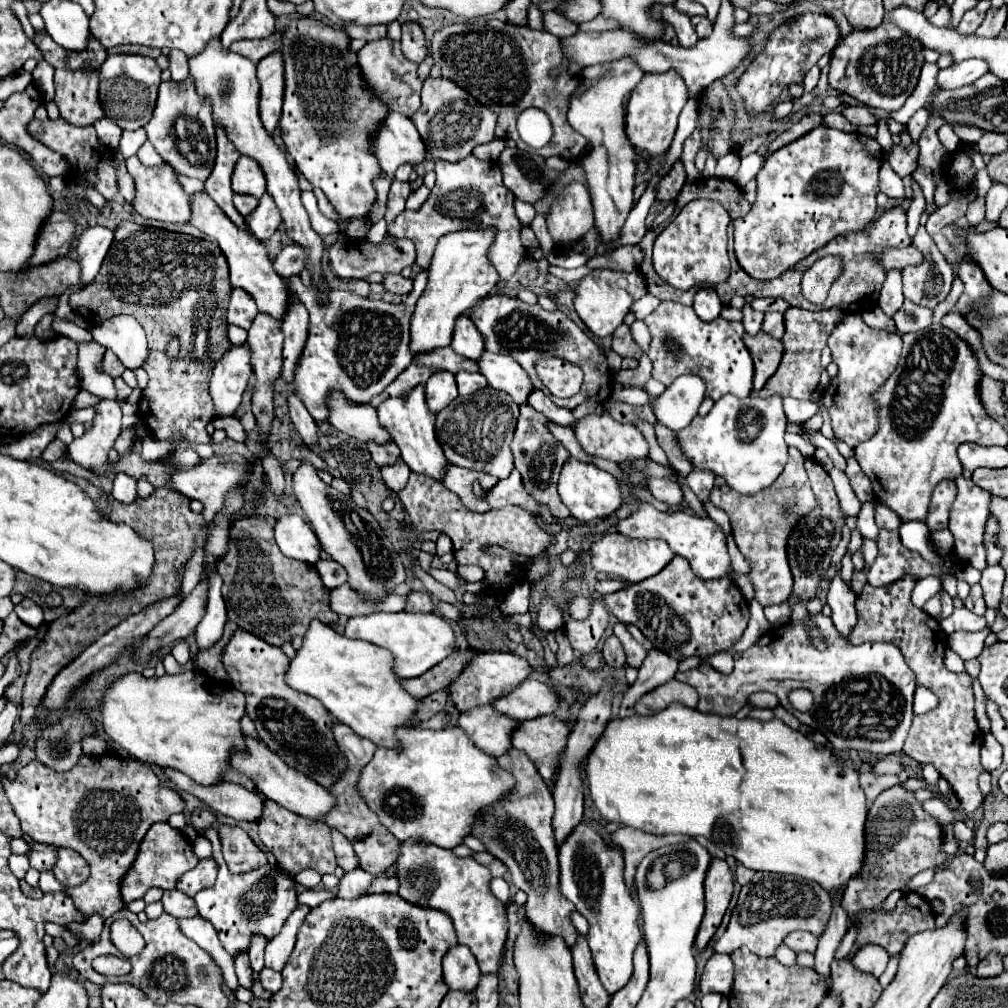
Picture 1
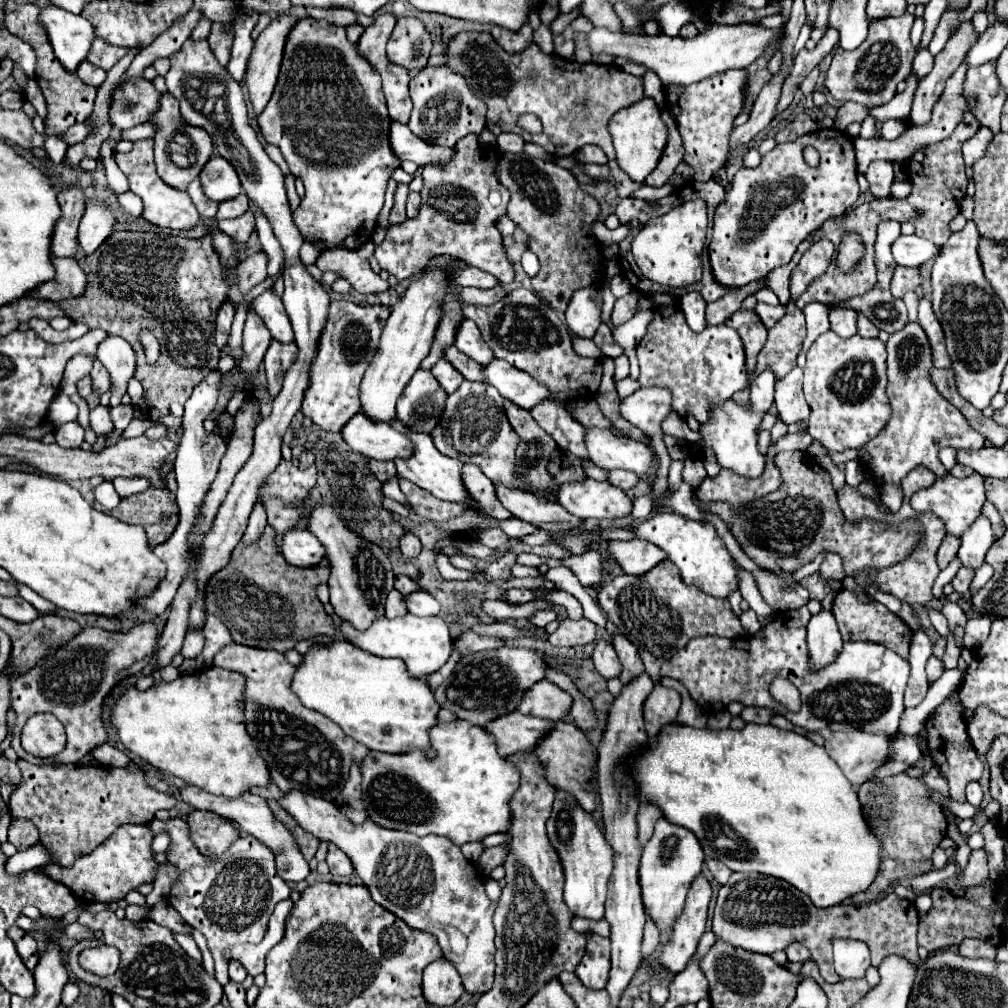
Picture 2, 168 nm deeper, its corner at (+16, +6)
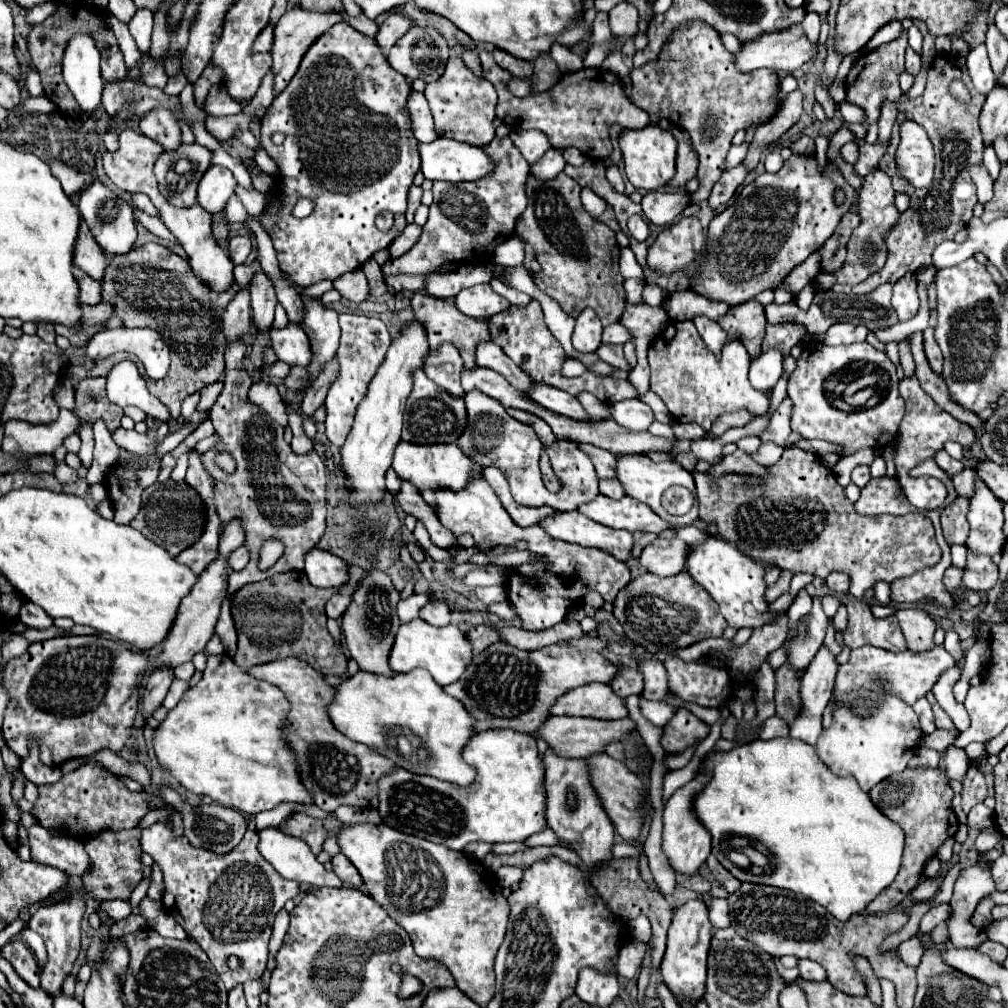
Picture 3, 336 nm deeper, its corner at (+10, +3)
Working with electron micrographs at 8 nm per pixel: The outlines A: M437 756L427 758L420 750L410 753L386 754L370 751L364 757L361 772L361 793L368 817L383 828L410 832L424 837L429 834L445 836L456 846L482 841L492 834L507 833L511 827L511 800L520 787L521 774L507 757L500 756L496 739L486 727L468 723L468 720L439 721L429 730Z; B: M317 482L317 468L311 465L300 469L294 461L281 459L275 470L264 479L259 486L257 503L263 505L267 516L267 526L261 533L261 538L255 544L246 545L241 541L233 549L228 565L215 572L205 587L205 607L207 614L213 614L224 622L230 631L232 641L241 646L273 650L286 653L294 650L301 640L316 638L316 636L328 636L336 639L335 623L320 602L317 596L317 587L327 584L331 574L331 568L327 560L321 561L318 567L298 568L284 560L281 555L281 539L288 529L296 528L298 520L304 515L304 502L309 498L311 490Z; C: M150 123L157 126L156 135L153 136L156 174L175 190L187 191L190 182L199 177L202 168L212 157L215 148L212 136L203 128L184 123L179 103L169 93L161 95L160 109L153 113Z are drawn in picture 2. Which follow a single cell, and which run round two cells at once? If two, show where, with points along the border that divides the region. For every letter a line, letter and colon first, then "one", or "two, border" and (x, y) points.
A: one
B: two, border (267, 525), (274, 530), (275, 546), (280, 553)
C: one

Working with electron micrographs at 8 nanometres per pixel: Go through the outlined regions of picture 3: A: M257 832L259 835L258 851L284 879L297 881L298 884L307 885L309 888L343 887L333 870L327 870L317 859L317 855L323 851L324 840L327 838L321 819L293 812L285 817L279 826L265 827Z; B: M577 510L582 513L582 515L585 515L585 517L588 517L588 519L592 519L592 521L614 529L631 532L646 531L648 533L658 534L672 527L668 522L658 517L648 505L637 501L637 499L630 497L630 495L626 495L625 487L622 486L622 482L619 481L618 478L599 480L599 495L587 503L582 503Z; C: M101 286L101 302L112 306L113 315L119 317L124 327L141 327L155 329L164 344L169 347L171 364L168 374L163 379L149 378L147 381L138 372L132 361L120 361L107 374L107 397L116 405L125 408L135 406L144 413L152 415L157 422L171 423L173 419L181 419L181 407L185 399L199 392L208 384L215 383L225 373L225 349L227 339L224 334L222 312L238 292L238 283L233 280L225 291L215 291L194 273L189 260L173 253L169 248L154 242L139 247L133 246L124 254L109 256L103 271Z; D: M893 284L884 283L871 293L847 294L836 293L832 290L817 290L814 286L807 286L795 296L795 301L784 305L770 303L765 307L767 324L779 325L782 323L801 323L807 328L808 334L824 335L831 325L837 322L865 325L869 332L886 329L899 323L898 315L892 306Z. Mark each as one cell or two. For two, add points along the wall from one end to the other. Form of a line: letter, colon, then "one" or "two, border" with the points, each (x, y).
A: two, border (278, 828), (288, 834), (298, 836), (316, 855)
B: two, border (624, 493), (620, 498), (611, 498), (605, 494), (599, 494)
C: two, border (147, 381), (147, 390), (169, 410), (169, 414), (173, 418)
D: two, border (816, 289), (810, 306), (807, 309), (801, 308), (795, 300)

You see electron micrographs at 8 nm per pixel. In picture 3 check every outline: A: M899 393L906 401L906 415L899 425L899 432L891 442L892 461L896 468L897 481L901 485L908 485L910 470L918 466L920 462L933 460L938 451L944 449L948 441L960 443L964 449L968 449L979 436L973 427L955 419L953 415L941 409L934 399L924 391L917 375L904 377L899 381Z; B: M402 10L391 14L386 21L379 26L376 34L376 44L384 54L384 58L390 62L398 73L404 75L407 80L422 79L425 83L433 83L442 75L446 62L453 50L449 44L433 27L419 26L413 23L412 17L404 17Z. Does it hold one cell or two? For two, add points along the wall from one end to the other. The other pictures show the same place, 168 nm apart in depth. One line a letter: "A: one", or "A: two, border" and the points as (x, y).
A: one
B: two, border (414, 23), (389, 50), (387, 58)

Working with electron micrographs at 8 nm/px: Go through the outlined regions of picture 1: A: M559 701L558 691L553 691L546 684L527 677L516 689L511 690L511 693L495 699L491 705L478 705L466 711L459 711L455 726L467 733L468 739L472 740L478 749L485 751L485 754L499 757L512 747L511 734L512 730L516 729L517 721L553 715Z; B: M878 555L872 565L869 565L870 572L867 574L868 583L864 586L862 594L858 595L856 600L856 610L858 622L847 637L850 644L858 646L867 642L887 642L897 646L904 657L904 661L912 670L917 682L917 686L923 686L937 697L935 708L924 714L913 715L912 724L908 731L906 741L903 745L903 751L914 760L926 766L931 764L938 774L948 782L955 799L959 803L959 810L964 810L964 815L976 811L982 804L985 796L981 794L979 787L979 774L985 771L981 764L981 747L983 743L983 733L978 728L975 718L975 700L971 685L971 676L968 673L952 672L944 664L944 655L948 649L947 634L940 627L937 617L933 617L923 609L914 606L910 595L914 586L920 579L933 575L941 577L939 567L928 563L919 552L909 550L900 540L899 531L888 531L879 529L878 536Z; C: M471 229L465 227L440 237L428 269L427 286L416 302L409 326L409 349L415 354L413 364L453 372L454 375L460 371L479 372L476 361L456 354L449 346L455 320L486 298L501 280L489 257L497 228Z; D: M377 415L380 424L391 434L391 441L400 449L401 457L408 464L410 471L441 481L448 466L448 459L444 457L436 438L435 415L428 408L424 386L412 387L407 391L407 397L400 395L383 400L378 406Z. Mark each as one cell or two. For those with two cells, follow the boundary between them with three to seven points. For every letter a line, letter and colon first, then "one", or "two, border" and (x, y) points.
A: two, border (491, 704), (494, 708), (516, 721)
B: two, border (919, 579), (912, 574), (905, 574), (885, 585), (876, 586), (869, 582)
C: two, border (448, 346), (445, 345), (415, 354)
D: one

